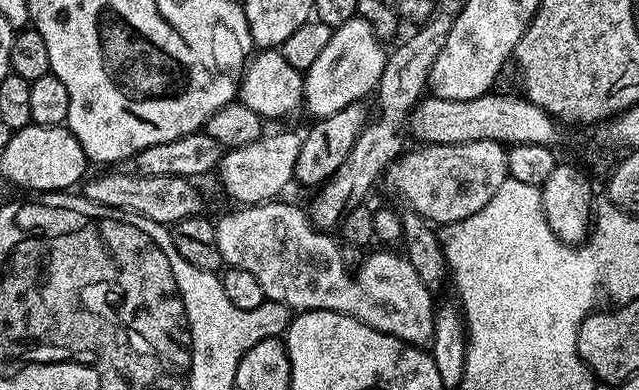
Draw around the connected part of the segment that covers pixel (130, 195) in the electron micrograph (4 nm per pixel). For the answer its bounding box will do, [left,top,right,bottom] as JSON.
[80,170,202,226]

